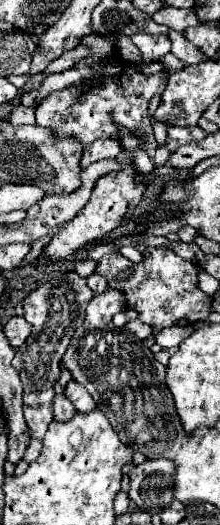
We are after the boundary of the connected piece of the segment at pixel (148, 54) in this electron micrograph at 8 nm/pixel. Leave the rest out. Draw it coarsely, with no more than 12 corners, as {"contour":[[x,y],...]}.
{"contour":[[132,35],[146,63],[172,49],[168,35]]}

